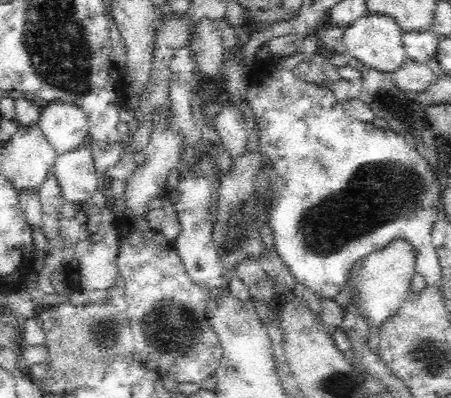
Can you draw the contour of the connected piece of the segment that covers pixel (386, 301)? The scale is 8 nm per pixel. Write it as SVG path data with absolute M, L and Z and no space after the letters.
M393 240L387 247L370 253L357 261L349 271L344 289L335 301L345 309L349 304L359 304L363 318L373 329L377 329L388 317L395 315L407 295L416 267L416 249L405 240Z

